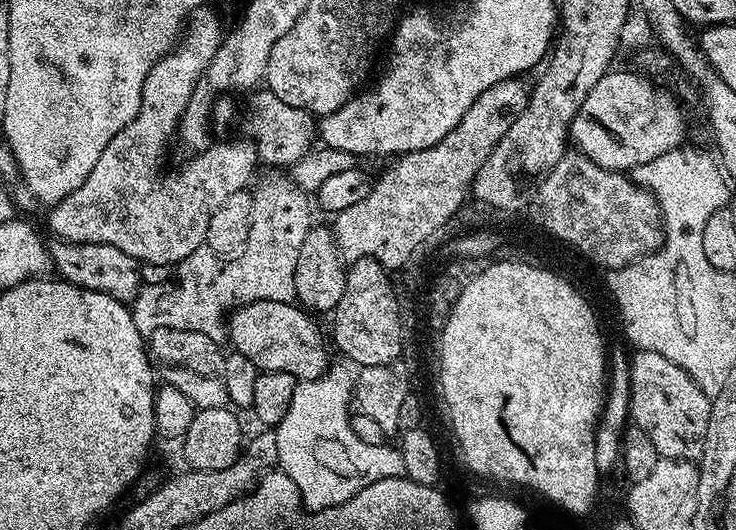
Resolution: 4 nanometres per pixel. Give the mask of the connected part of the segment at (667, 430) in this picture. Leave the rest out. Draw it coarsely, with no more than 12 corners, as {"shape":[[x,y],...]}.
{"shape":[[637,351],[631,423],[657,453],[695,457],[711,399],[682,366]]}

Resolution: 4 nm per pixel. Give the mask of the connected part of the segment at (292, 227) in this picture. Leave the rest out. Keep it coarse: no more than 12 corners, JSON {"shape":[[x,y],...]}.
{"shape":[[283,171],[254,188],[242,254],[204,243],[134,322],[168,340],[208,336],[235,306],[293,303],[309,195]]}

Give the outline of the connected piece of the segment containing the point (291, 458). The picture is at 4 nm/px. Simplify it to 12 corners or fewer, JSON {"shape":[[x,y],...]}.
{"shape":[[301,380],[275,425],[309,512],[404,476],[399,447],[351,429],[354,380]]}

